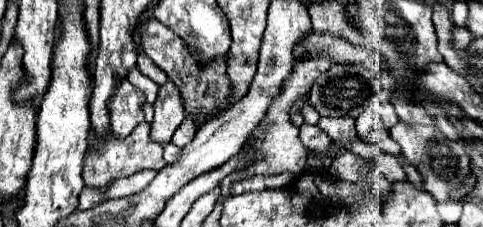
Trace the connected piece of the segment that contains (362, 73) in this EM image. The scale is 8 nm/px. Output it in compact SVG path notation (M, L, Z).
M333 64L327 72L323 72L315 86L311 86L309 92L309 104L321 114L321 116L351 116L355 118L369 96L375 92L375 76L365 64Z

